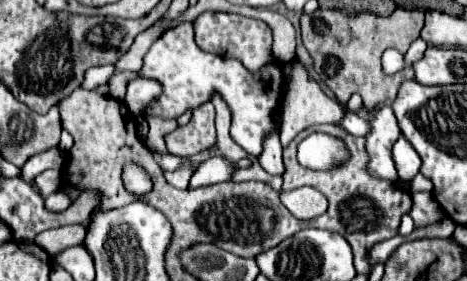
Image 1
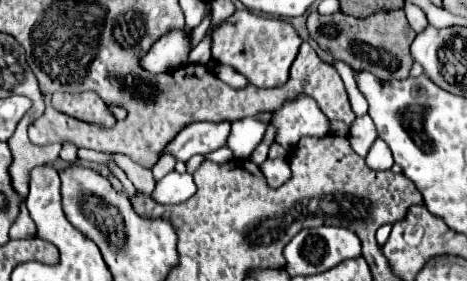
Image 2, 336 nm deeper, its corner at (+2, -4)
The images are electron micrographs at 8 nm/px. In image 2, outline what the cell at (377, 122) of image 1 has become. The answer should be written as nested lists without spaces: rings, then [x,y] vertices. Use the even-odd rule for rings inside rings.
[[[371,116],[357,118],[349,128],[349,144],[359,156],[367,156],[375,138],[377,138],[377,130]]]

